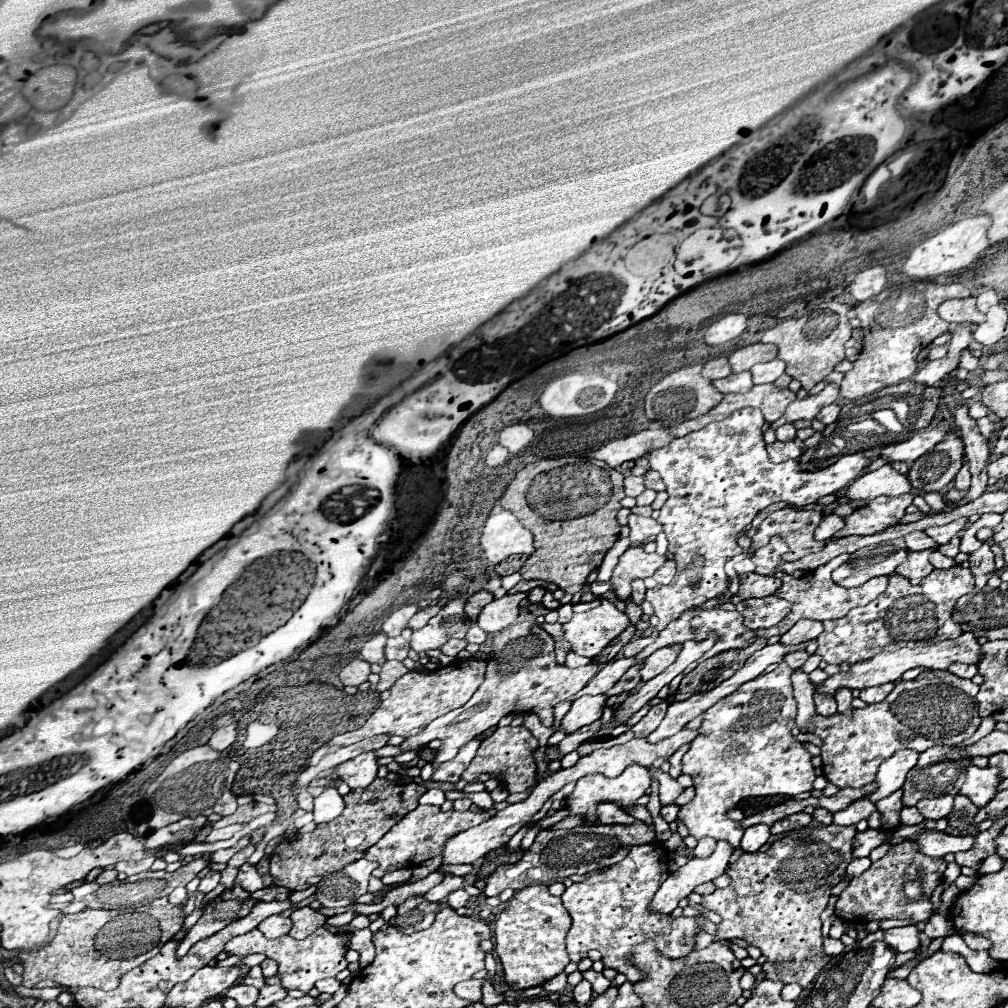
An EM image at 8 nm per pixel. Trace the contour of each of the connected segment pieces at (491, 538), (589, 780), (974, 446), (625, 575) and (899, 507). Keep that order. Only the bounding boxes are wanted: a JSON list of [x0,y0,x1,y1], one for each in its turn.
[[481,510,533,564],[565,766,651,826],[922,406,989,516],[613,546,667,600],[837,493,913,536]]

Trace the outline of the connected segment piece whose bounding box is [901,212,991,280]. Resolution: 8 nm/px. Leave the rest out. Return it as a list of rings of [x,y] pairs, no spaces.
[[[979,212],[979,214],[973,214],[969,218],[963,218],[963,220],[955,222],[955,224],[951,224],[951,226],[943,228],[941,232],[937,232],[931,238],[923,240],[909,254],[909,258],[903,264],[901,272],[905,272],[907,276],[911,276],[915,280],[933,280],[939,274],[953,274],[953,272],[969,268],[991,246],[989,238],[987,238],[989,224],[991,224],[991,218],[985,212]]]

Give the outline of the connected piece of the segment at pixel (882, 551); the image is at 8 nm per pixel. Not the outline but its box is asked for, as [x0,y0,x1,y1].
[833,538,907,588]

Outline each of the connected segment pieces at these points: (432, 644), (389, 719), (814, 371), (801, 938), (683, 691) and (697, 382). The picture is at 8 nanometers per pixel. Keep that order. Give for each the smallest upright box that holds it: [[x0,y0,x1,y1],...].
[[411,598,469,652],[329,658,487,746],[761,312,851,390],[703,824,855,988],[673,638,767,702],[645,364,723,428]]

